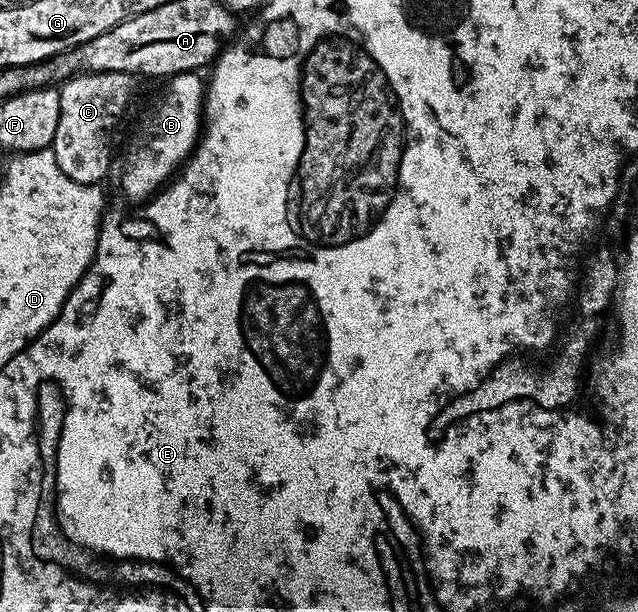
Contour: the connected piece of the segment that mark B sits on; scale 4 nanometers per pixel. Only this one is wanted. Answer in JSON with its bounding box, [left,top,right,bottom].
[117,71,205,201]

